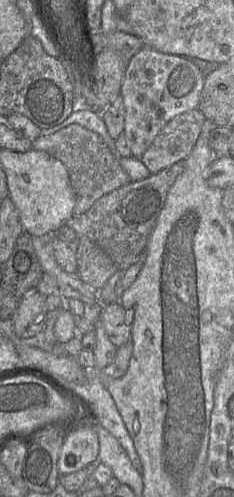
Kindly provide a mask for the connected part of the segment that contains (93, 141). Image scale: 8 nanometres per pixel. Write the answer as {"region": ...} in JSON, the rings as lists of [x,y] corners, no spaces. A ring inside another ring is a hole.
{"region":[[[70,124],[54,134],[41,135],[32,142],[32,149],[49,153],[66,167],[76,196],[74,216],[80,216],[99,198],[130,182],[127,173],[101,137],[81,125]]]}

